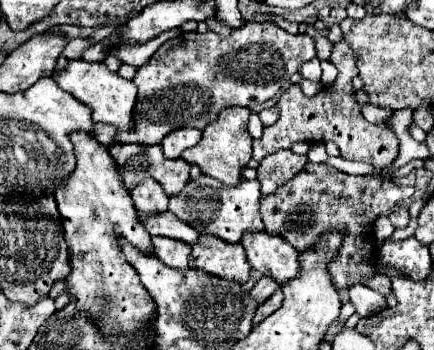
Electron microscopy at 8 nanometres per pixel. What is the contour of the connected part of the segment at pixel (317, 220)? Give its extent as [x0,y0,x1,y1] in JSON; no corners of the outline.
[260,162,404,288]

